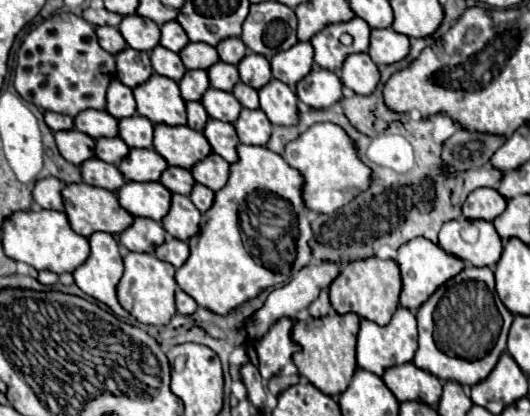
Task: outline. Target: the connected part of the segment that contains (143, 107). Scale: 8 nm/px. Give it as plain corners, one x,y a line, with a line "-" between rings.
154,74
148,82
134,88
134,98
138,114
152,120
152,124
186,124
186,102
174,80

